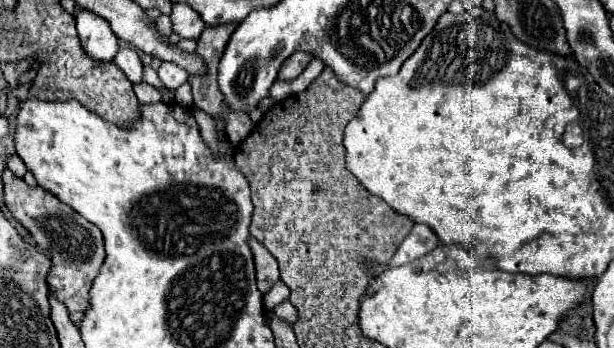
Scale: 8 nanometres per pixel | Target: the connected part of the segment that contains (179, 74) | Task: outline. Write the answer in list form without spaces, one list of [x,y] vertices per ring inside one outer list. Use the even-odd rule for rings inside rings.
[[[162,62],[160,70],[158,70],[158,76],[162,80],[162,84],[168,88],[168,90],[176,90],[178,86],[182,86],[186,80],[188,80],[188,72],[172,62]]]

